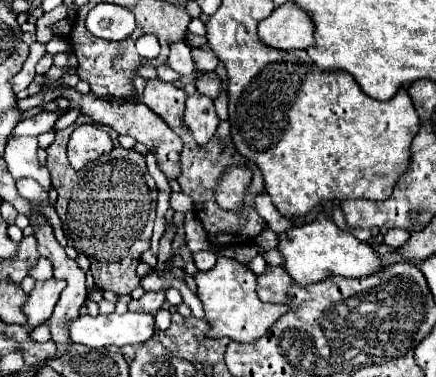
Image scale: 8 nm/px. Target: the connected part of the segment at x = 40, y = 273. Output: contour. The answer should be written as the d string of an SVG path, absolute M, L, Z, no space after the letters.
M40 257L38 265L30 271L30 277L34 277L34 279L50 279L52 277L52 271L54 271L52 263L46 261L44 257Z

